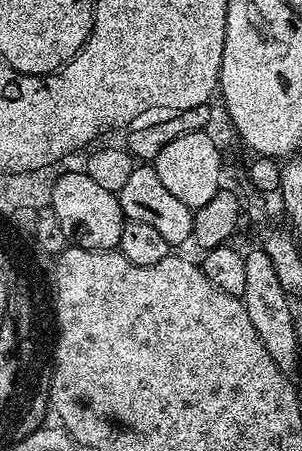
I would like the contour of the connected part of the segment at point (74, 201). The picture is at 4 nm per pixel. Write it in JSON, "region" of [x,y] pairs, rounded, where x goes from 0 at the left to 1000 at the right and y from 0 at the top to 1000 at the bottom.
{"region":[[[219,384],[192,392],[172,415],[166,459],[192,475],[205,519],[219,519],[228,543],[285,554],[368,559],[394,552],[404,501],[417,486],[394,432],[341,412],[325,412],[311,395],[278,384]]]}

